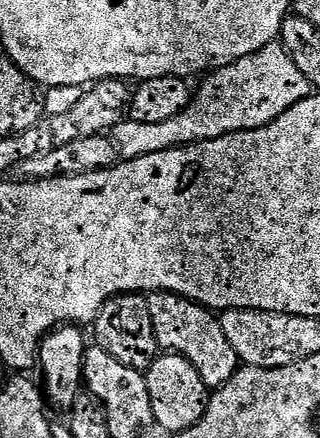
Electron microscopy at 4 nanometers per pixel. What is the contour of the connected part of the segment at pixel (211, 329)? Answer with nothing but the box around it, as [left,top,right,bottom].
[148,292,240,390]

